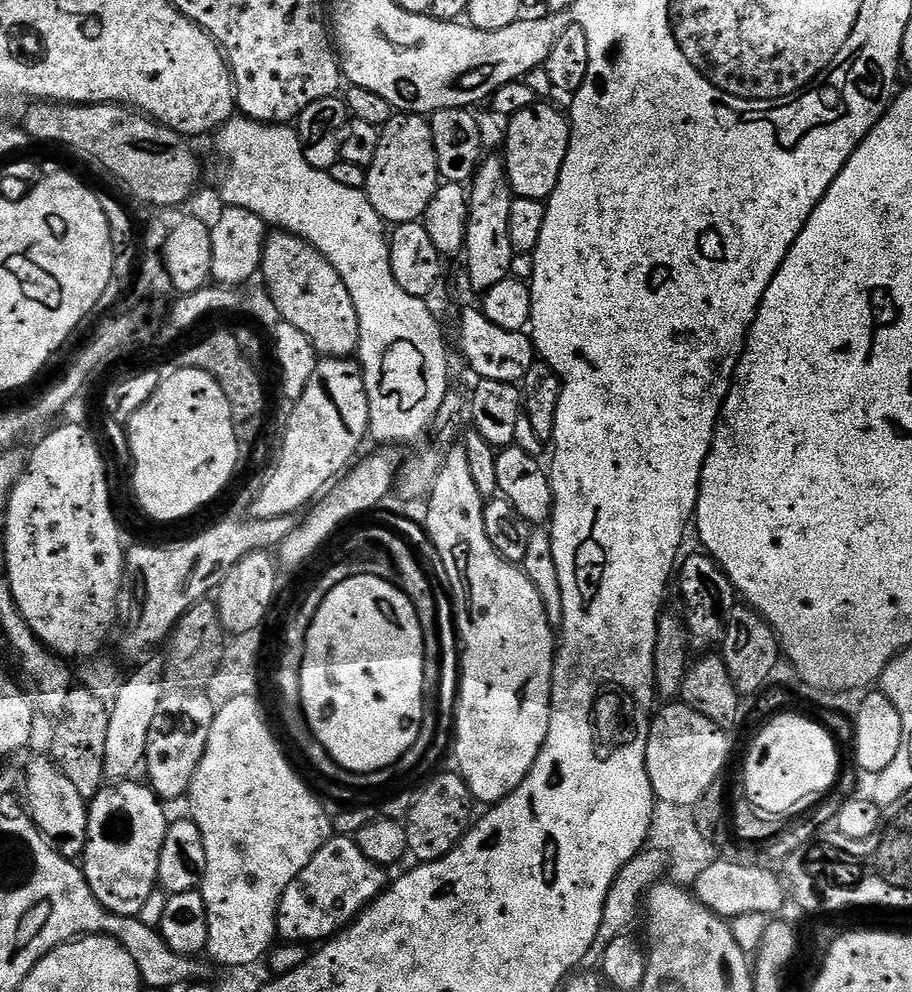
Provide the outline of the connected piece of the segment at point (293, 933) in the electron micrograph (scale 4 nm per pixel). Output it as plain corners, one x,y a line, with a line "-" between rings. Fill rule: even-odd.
333,835
321,846
318,854
310,858
306,870
302,870
302,874
298,874
294,882
286,886
286,894
282,894
276,915
277,937
284,942
305,942
304,940
323,942
335,936
347,928
388,887
390,876
384,872
387,871
381,865
370,862
370,858
366,858
366,854
358,850
352,836

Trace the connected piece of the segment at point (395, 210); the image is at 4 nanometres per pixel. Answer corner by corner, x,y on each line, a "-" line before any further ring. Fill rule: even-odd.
415,112
394,114
380,129
378,148
366,171
368,200
380,219
392,226
417,223
442,183
434,154
431,123

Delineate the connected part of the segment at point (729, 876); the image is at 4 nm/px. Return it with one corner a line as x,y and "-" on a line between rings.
717,858
712,866
700,874
694,885
694,895
716,916
735,918
776,914
786,900
786,888
781,877
768,868
755,868
752,864
735,864
732,860

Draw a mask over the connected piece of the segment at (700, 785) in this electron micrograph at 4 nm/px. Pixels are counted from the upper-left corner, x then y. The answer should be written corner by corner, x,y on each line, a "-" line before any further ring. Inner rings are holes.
668,702
663,707
652,718
646,742
646,770
657,801
693,807
728,764
729,733
682,702

